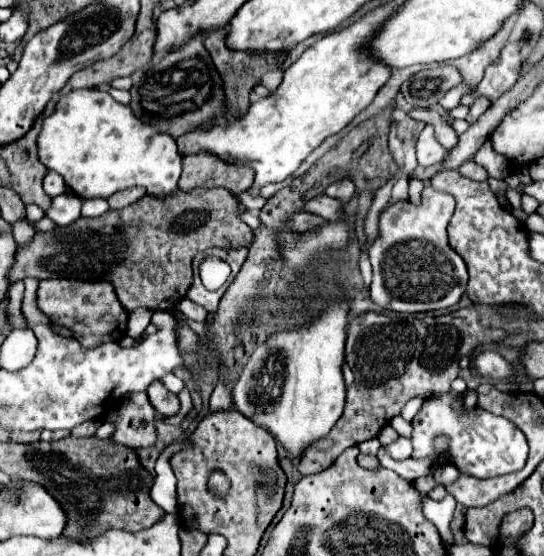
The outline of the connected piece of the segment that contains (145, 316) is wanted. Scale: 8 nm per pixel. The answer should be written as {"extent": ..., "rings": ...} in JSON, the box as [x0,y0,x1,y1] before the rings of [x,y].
{"extent":[127,308,153,340],"rings":[[[135,308],[129,312],[129,322],[127,322],[127,336],[139,340],[145,332],[145,328],[151,324],[153,312],[149,308]]]}

